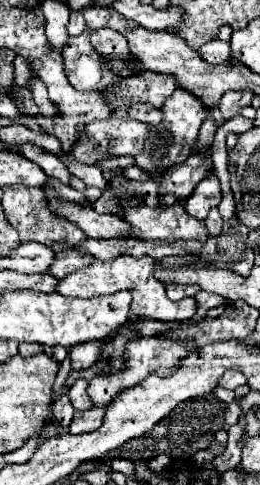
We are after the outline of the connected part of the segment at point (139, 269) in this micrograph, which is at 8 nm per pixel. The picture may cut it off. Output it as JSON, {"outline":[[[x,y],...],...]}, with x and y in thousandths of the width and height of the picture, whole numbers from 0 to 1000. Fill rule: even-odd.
{"outline":[[[462,528],[446,536],[423,540],[392,540],[369,536],[362,544],[254,569],[246,577],[231,577],[223,602],[269,614],[369,614],[369,610],[415,610],[438,606],[454,598],[500,598],[508,602],[508,631],[500,643],[515,652],[569,652],[585,660],[615,660],[615,664],[708,664],[731,660],[746,652],[746,643],[762,639],[762,627],[746,614],[700,614],[692,623],[662,623],[638,610],[638,586],[615,581],[592,569],[592,553],[600,553],[600,536],[592,532],[508,532],[508,528]]]}

